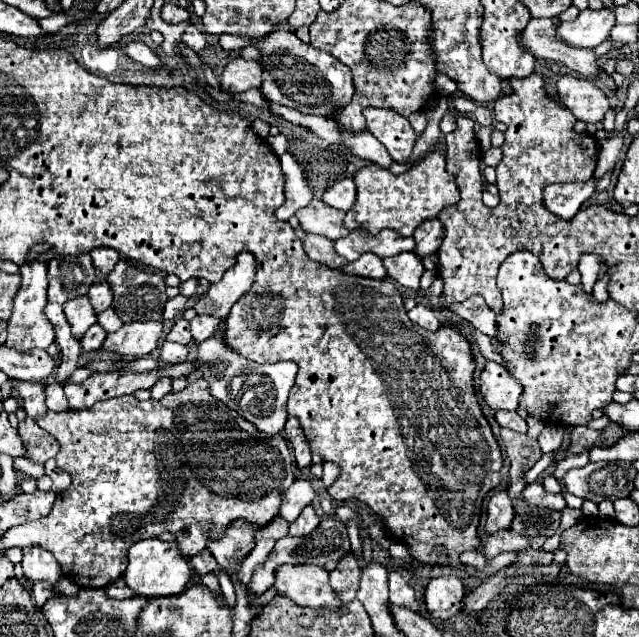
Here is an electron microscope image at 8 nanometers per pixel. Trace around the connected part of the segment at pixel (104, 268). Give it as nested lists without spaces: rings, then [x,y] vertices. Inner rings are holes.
[[[94,248],[90,252],[94,266],[102,272],[102,274],[110,274],[112,268],[116,266],[116,262],[120,260],[120,254],[114,248]]]

